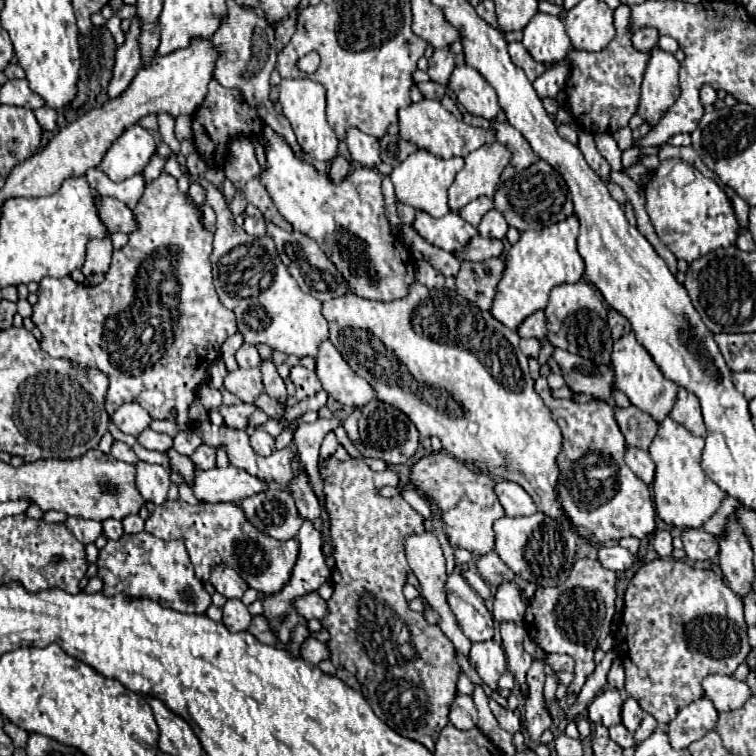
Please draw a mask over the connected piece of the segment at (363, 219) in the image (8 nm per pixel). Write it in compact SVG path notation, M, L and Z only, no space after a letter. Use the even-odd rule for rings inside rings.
M265 125L259 135L265 141L265 169L259 179L293 229L313 237L321 245L327 257L345 275L349 291L355 295L373 301L405 297L407 287L415 281L415 263L407 247L393 237L389 229L379 173L375 169L357 167L341 183L333 183L327 175L319 175L311 163L301 161L271 127Z

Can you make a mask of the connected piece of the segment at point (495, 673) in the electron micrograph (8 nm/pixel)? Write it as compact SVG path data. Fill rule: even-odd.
M495 641L473 643L471 653L469 653L469 661L475 667L477 675L483 679L483 683L491 691L497 691L497 679L507 669L507 659L505 659L503 647Z

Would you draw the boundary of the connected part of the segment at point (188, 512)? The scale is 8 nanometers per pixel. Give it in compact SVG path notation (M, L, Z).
M167 501L161 507L153 503L145 505L153 511L153 515L145 521L145 531L153 533L163 541L181 539L195 567L195 575L201 581L209 579L211 567L225 563L227 567L235 569L247 581L249 587L265 595L275 595L277 591L281 591L281 587L285 587L285 583L289 583L293 561L297 561L299 551L297 539L275 541L267 535L259 535L255 527L245 519L239 505L233 503L189 505L185 501Z

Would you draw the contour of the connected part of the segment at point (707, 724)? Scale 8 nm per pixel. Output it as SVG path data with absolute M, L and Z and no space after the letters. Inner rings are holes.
M701 697L683 707L677 717L667 725L673 749L685 749L689 747L689 743L699 741L707 731L715 729L717 715L717 709L713 707L713 703L709 703L707 697Z

